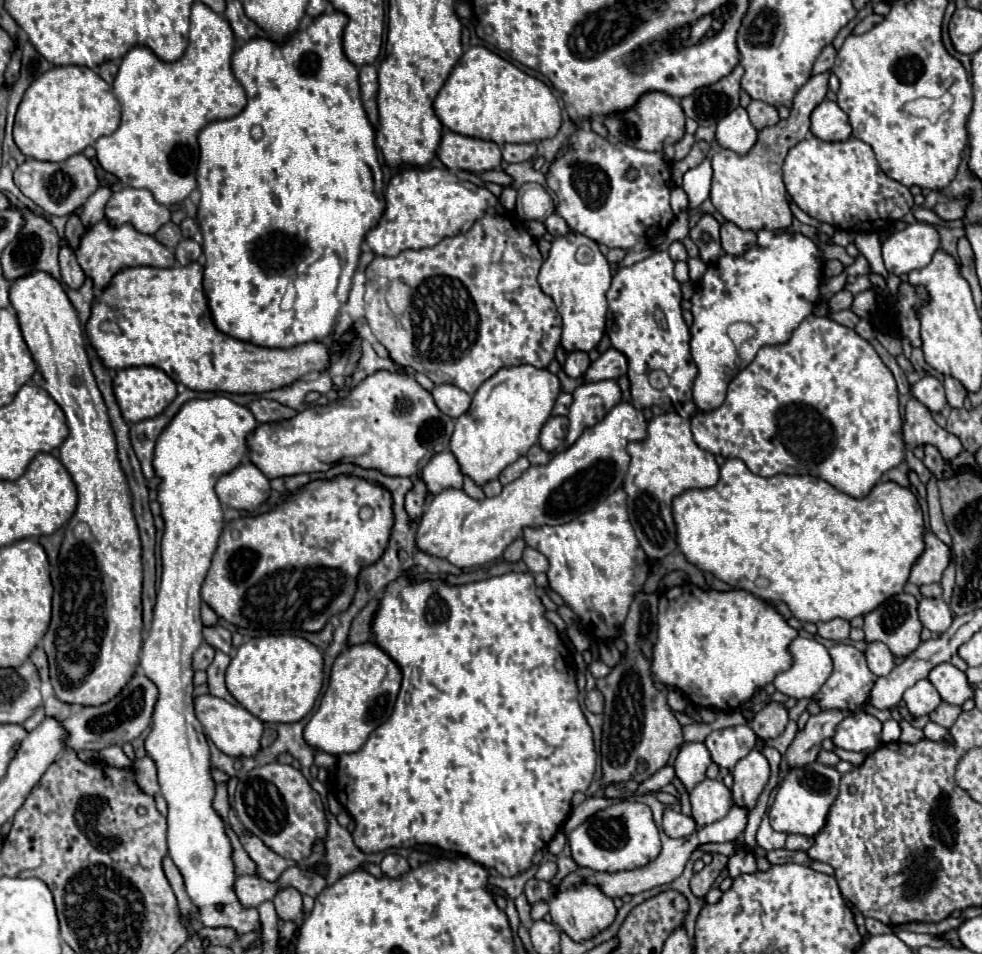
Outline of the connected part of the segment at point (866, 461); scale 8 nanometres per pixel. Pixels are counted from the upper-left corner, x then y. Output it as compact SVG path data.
M807 316L785 344L763 346L755 360L729 382L725 402L709 414L691 418L691 430L703 450L739 458L757 476L811 474L853 498L863 498L883 472L903 462L905 452L893 374L855 330L819 316Z

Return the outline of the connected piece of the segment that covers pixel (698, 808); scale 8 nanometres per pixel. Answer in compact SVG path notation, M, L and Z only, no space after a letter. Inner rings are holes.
M705 778L691 792L691 816L697 826L707 826L725 818L731 806L731 790L721 780Z

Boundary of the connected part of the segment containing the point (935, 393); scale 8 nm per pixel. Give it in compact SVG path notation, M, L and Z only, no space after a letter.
M925 376L925 378L921 378L917 384L913 384L913 386L911 386L911 394L913 394L913 398L917 398L923 406L927 406L933 414L941 412L941 410L947 406L943 384L941 384L937 378L933 378L933 376Z

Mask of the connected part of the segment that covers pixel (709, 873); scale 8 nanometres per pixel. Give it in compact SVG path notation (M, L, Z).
M713 854L713 862L707 864L701 872L693 874L691 878L691 892L697 896L697 898L705 898L705 894L709 892L711 884L715 882L715 878L719 876L719 872L725 868L727 864L727 856L723 854Z

